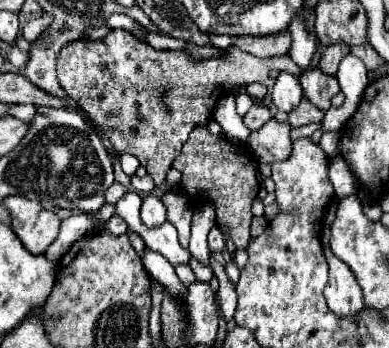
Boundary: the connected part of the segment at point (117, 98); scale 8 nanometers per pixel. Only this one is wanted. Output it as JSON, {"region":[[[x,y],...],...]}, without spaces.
{"region":[[[111,30],[101,40],[75,40],[57,58],[57,78],[65,92],[103,128],[115,146],[115,154],[121,156],[127,152],[137,156],[157,186],[165,182],[191,130],[211,120],[217,96],[225,94],[227,88],[231,92],[233,86],[251,82],[261,82],[271,88],[279,72],[299,76],[301,68],[289,54],[255,58],[235,46],[227,50],[227,56],[193,60],[187,52],[149,48],[127,30]]]}

